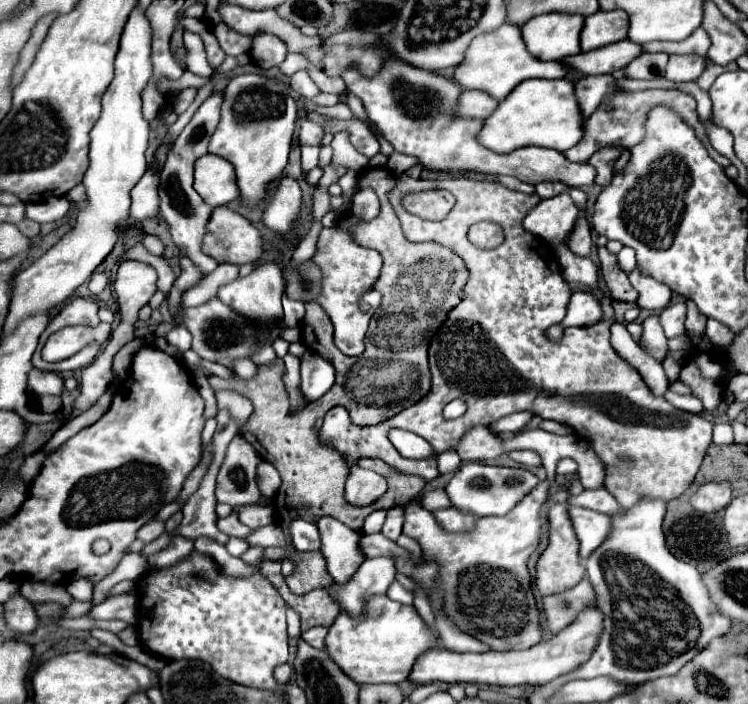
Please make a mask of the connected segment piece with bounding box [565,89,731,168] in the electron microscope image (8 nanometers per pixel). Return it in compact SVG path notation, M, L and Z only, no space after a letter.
M647 89L647 91L615 91L607 97L607 101L603 105L597 107L597 111L587 119L585 123L585 137L583 141L579 141L579 145L571 147L569 151L565 151L565 157L573 163L583 163L587 161L593 153L601 151L603 147L627 147L631 149L633 145L637 145L641 139L643 139L643 121L645 121L645 115L647 115L647 109L651 105L657 105L657 103L663 103L663 105L671 105L691 127L695 127L697 131L697 137L701 137L701 141L705 143L705 147L709 149L709 155L724 168L731 165L731 162L727 157L717 153L713 149L713 145L707 141L707 129L705 129L705 123L699 119L697 115L697 103L691 95L687 93L681 93L677 89Z

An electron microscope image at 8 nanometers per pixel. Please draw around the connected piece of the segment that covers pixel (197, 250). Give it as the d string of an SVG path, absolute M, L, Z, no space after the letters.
M223 91L221 93L213 93L197 109L197 113L189 121L189 125L183 129L183 131L189 131L189 135L183 133L173 143L173 149L171 149L171 153L167 157L167 165L165 165L163 173L161 173L161 185L159 185L159 199L161 199L159 211L163 215L163 219L165 219L165 223L169 225L171 237L177 243L177 247L181 249L181 253L187 255L193 261L193 265L203 275L209 275L211 271L215 271L219 263L213 257L205 255L203 249L201 249L201 241L205 237L205 225L207 225L213 209L193 189L193 163L195 163L197 157L201 157L201 155L207 153L209 137L213 135L213 131L217 129L219 119L221 119L221 103L223 103Z

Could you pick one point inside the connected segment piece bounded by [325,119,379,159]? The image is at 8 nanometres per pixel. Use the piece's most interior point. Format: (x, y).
(360, 135)

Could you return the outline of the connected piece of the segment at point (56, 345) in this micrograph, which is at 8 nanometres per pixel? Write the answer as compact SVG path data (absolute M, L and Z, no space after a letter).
M100 322L95 329L83 329L81 325L77 327L67 327L61 329L59 333L53 333L43 349L43 359L45 361L61 361L71 357L75 351L83 349L83 345L89 345L91 341L107 341L112 332L112 325Z

